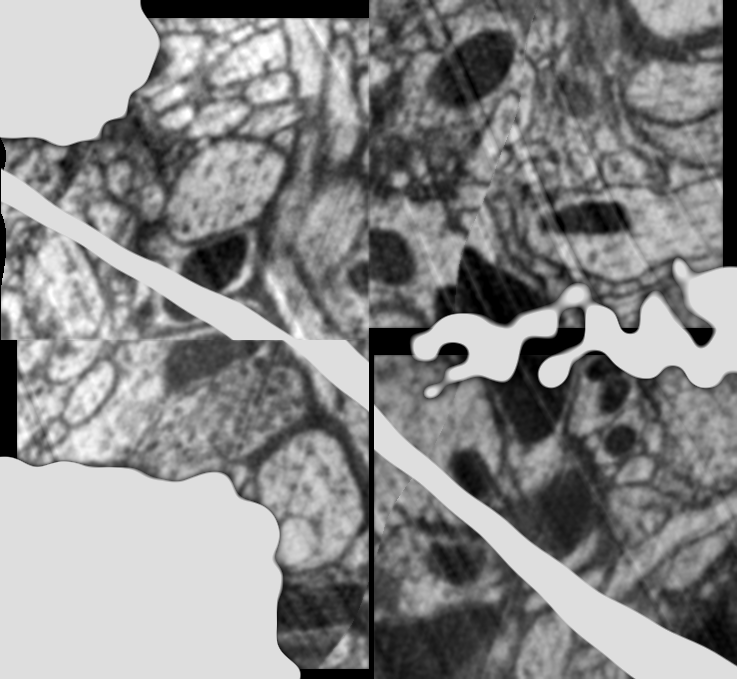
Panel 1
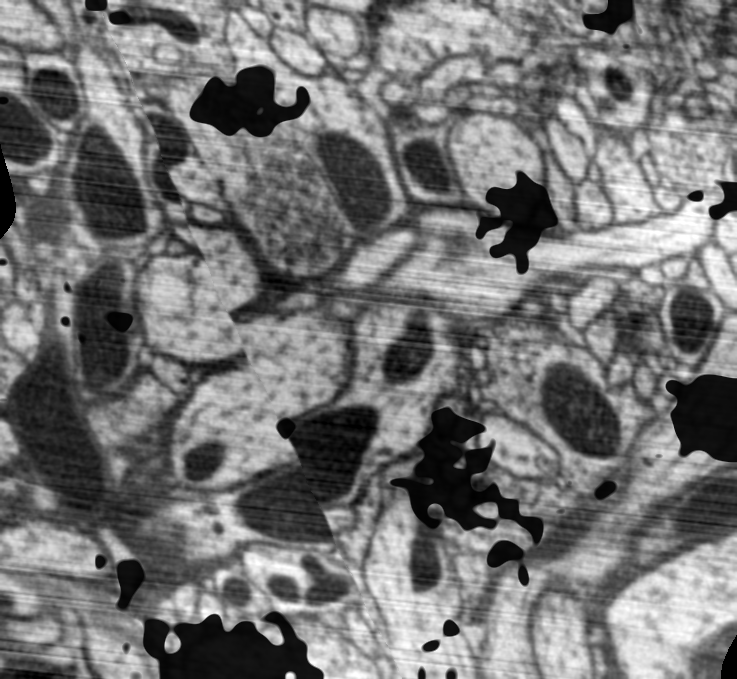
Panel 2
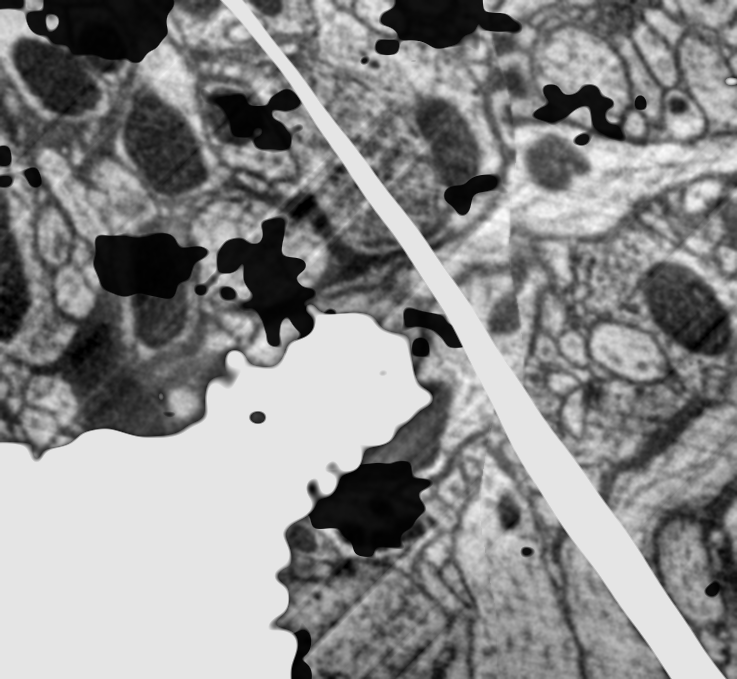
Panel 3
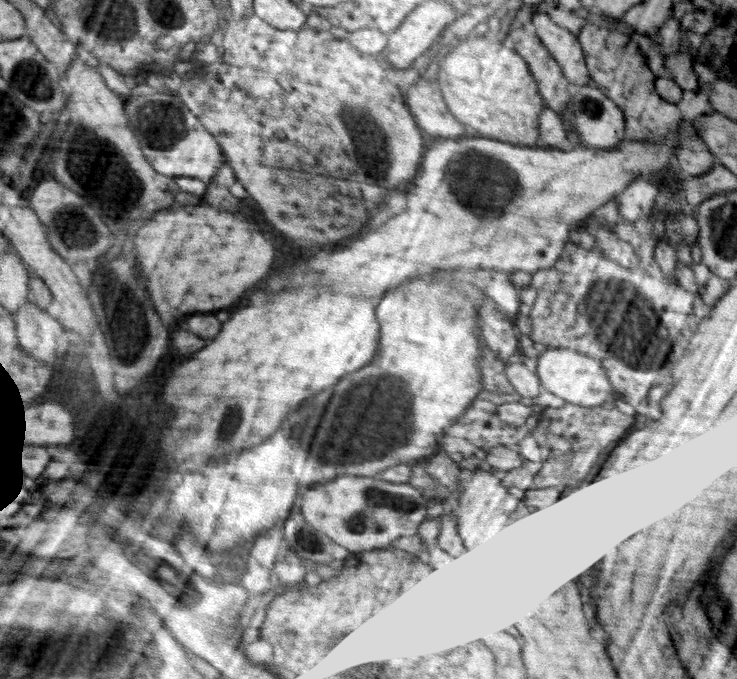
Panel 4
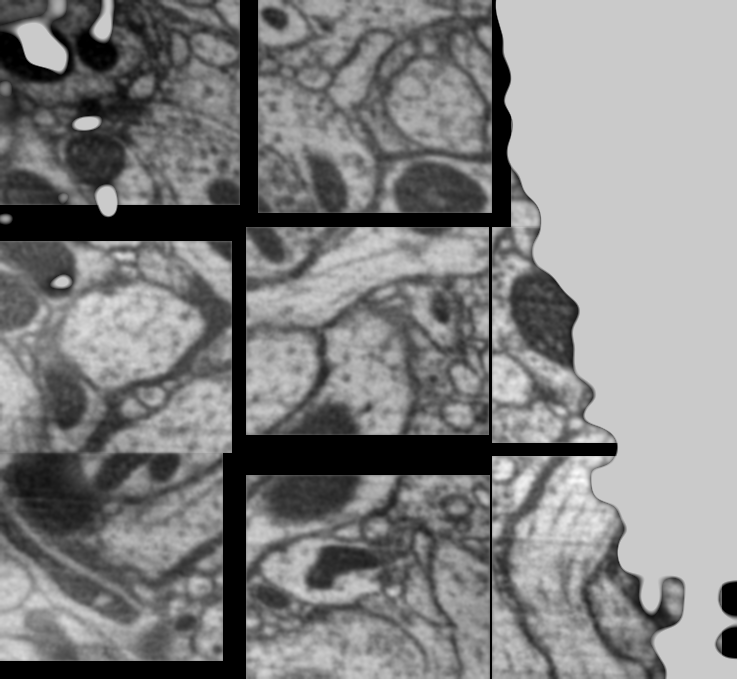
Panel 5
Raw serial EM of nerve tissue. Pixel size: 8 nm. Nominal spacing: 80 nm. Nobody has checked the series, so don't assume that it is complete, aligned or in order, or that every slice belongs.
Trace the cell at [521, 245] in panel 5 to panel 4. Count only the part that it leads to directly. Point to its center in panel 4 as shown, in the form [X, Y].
[610, 246]

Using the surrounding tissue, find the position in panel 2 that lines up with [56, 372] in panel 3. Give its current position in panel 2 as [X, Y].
[0, 413]

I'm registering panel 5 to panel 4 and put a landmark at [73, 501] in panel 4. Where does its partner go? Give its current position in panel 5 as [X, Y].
[15, 538]

